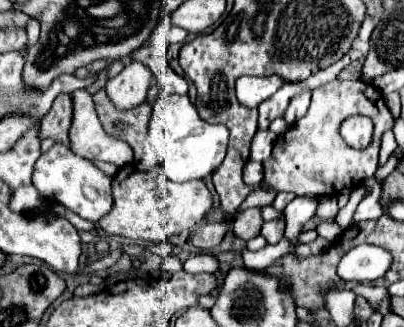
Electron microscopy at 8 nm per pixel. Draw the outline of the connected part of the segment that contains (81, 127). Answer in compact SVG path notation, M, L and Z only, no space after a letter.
M87 90L73 92L73 122L69 128L69 148L83 158L111 162L119 168L133 162L133 150L123 140L109 136L95 112Z

